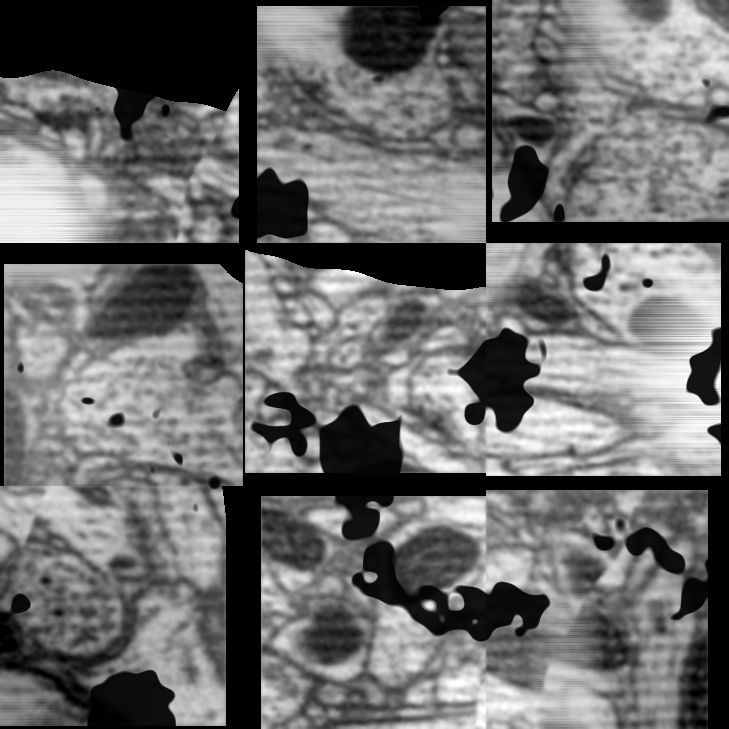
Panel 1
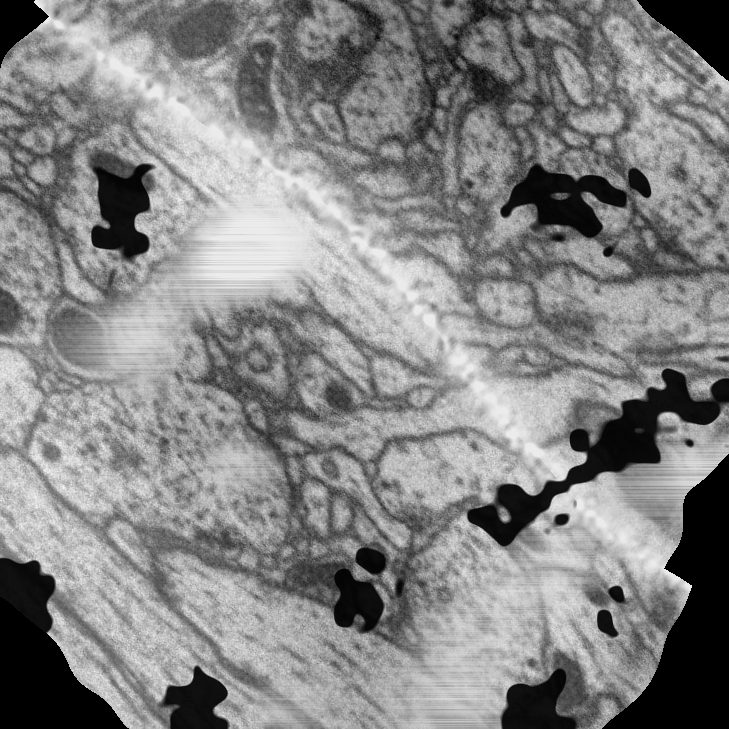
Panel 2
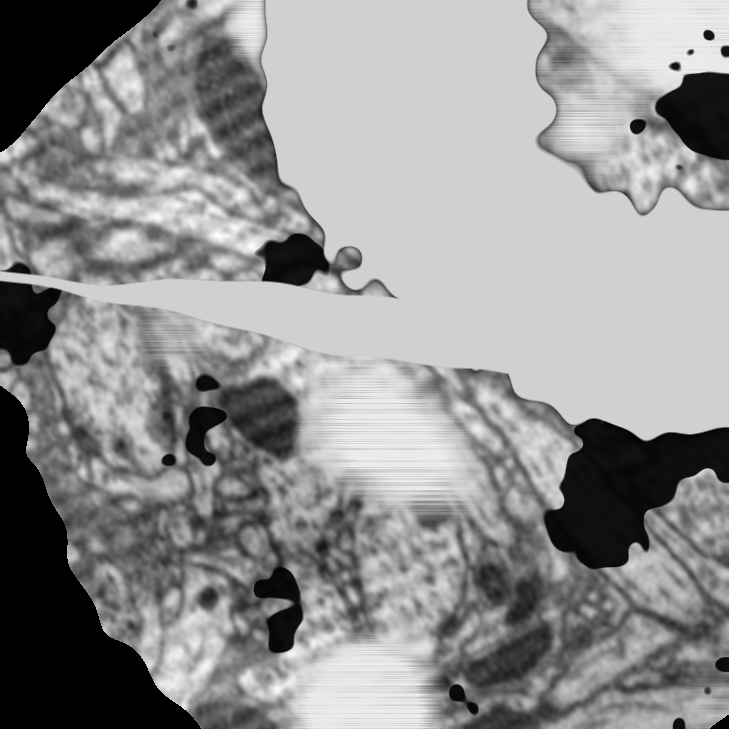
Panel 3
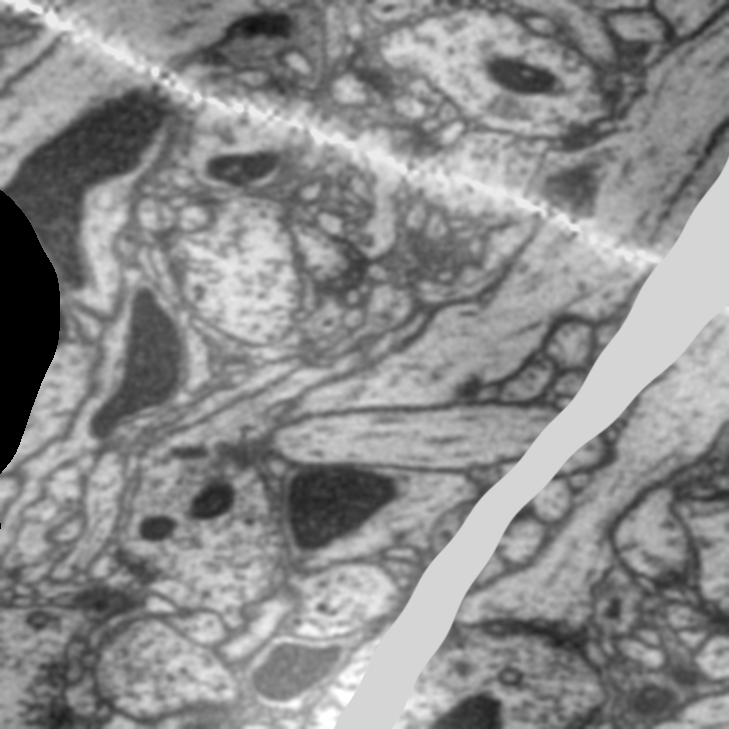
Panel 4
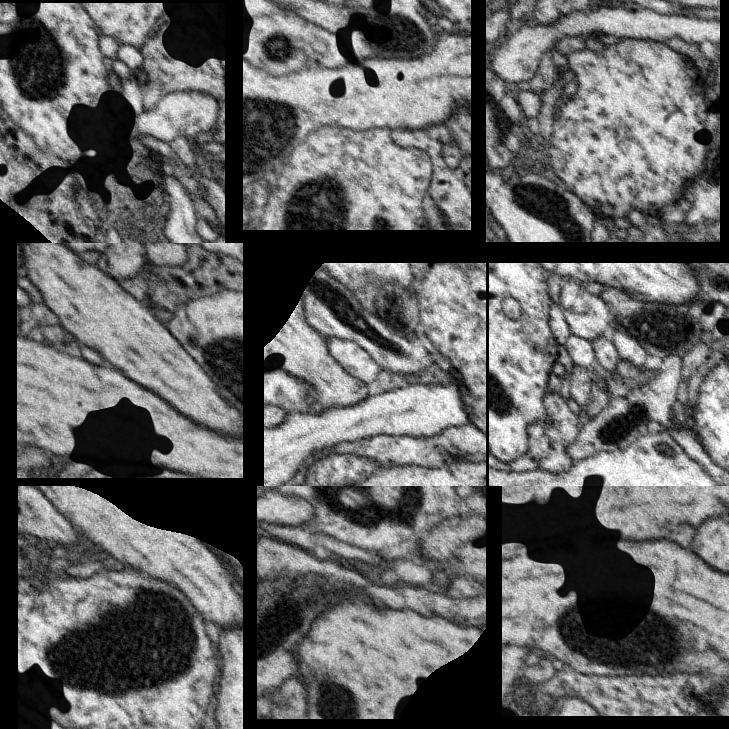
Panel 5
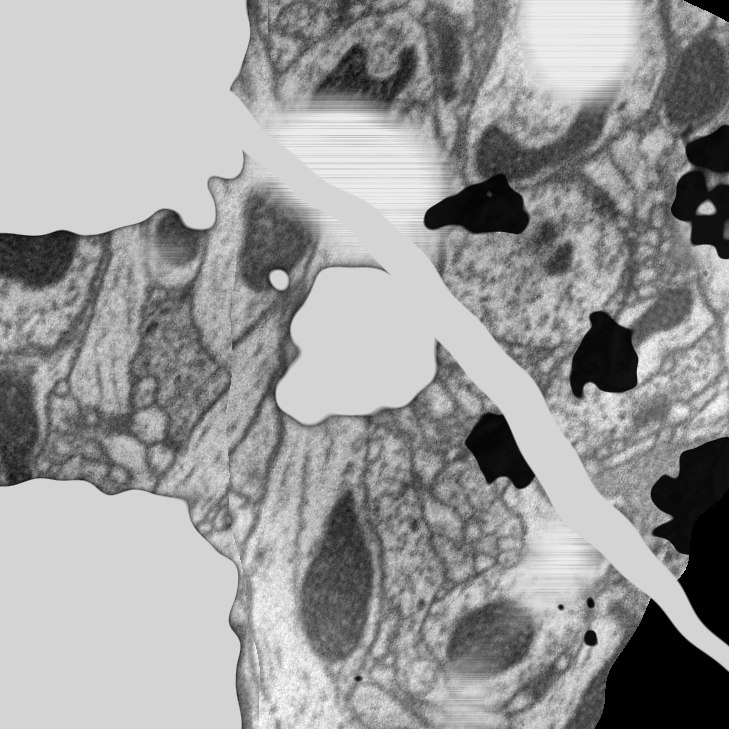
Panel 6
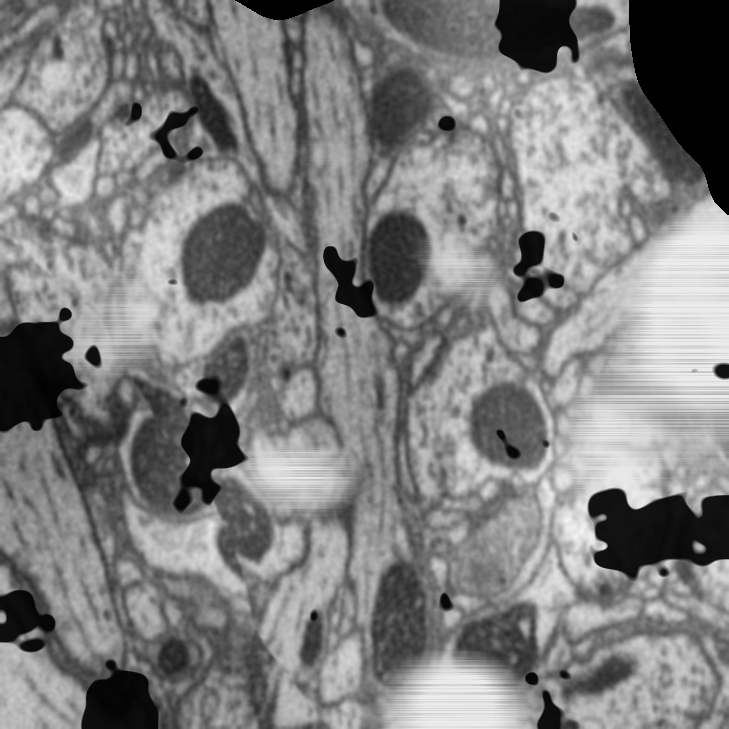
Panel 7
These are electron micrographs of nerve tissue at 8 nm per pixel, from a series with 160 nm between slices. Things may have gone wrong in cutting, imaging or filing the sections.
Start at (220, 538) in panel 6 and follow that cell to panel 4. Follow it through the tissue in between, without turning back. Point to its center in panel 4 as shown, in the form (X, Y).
(570, 342)

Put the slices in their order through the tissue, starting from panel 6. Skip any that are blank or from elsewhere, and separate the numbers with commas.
6, 5, 4, 2, 3, 1, 7

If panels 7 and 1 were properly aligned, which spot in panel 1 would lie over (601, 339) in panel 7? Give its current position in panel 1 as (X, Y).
(306, 380)

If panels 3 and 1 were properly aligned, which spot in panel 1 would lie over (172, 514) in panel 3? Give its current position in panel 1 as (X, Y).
(368, 374)

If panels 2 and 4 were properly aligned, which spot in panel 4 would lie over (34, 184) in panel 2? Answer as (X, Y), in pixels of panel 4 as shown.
(117, 591)

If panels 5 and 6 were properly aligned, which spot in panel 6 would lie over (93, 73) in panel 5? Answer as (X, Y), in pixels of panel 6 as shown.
(502, 578)

